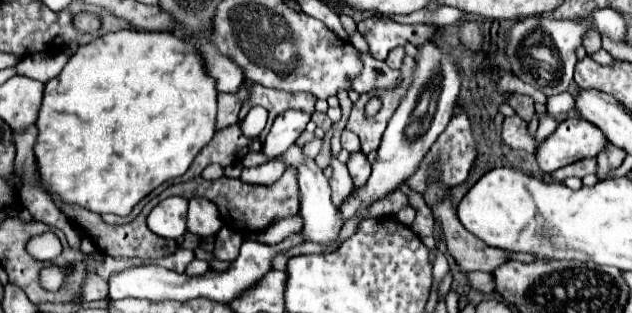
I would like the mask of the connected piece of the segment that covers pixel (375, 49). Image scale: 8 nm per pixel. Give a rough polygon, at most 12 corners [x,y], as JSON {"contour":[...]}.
{"contour":[[383,17],[357,23],[375,59],[405,43],[425,43],[433,25]]}

